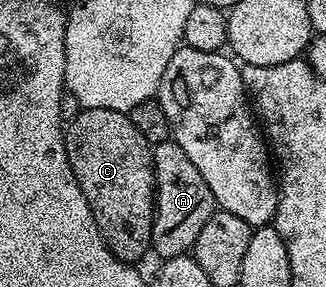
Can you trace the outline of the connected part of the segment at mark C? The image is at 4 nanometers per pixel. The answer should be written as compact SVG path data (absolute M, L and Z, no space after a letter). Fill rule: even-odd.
M91 108L81 110L68 123L65 151L109 251L124 262L140 263L140 258L150 253L153 241L153 204L157 196L153 146L135 128L126 111Z

